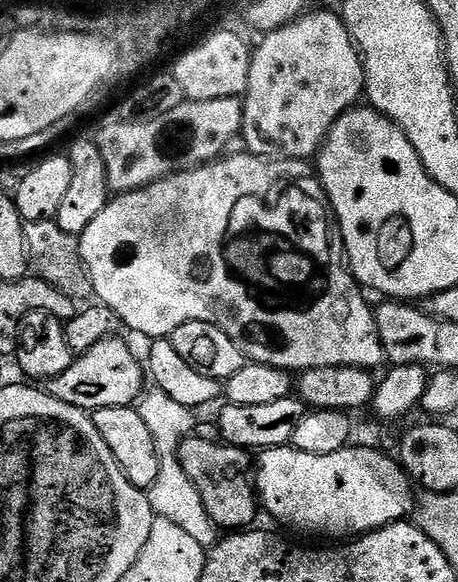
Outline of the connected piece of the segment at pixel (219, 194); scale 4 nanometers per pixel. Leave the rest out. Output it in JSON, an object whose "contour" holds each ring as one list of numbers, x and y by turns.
{"contour":[[250,153,232,157,221,156,214,162,206,162,192,170,181,170,178,174,171,174,168,178,152,182,140,190,132,190,129,194,116,194,106,204,106,208,98,212,90,228,86,228,86,232,79,235,80,251,92,281,95,297,103,305,110,307,123,325,125,322,130,329,145,334,148,340,168,338,187,322,205,322,222,328,222,332,226,332,226,336,230,336,230,340,234,340,234,344,242,348,245,359,267,366,277,366,280,370,303,372,319,366,360,366,363,370,372,370,377,368,376,366,385,365,384,345,378,336,373,307,368,307,368,302,364,299,365,291,352,277,352,271,346,265,345,255,340,252,332,254,338,250,340,225,323,189,312,190,312,186,308,186,308,194,316,194,316,206,308,206,308,214,300,218,300,226,296,226,296,230,276,230,276,234,260,234,260,230,252,230,252,210,248,210,248,193,262,181,262,174,259,174,260,162,261,159,257,155]]}

